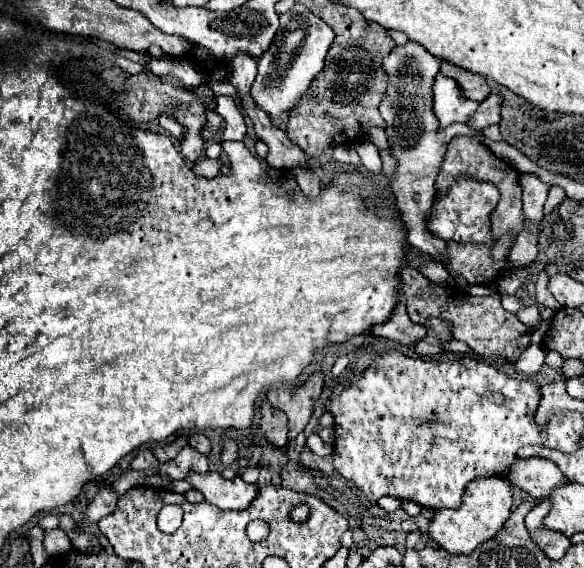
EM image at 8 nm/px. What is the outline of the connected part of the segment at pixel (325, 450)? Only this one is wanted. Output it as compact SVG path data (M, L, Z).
M311 434L311 436L307 438L307 446L309 446L317 456L329 456L329 454L333 454L333 446L331 446L331 444L325 444L325 442L319 438L319 434Z

